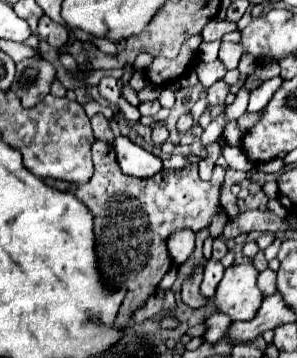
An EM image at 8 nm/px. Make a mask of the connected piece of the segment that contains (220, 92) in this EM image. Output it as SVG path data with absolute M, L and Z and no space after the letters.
M218 80L214 86L210 86L208 90L208 104L214 106L214 104L222 104L224 98L230 94L230 86L224 82L224 80Z

